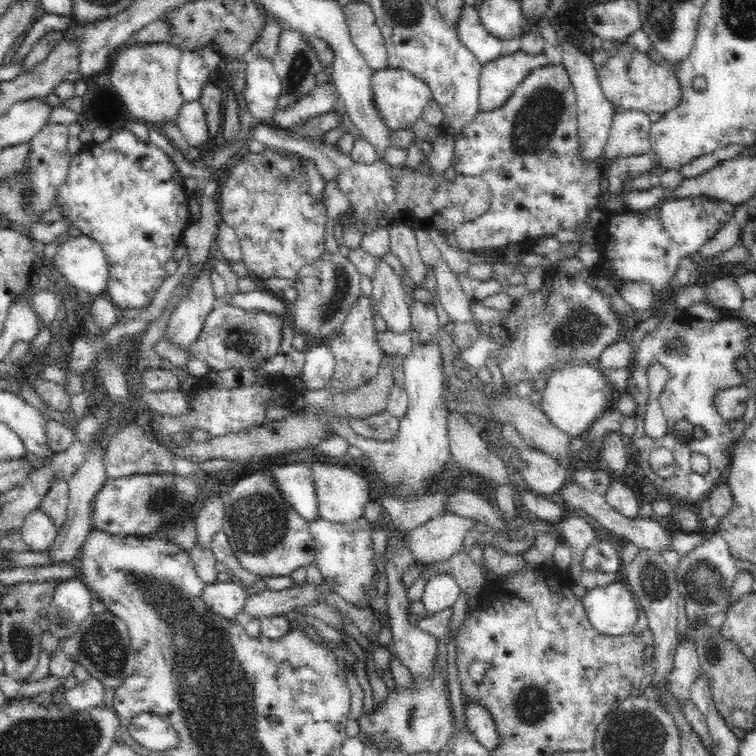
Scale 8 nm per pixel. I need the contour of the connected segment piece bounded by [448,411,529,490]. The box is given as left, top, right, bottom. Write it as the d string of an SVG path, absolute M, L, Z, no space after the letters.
M456 411L448 414L448 438L452 461L470 471L485 477L498 485L514 484L517 489L529 490L518 478L512 477L502 459L490 450L483 437L482 424L472 427L465 415Z

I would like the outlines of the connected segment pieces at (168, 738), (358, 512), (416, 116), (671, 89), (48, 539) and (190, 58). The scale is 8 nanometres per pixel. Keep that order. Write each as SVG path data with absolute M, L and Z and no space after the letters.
M150 712L140 714L131 721L129 734L150 753L179 746L179 737L173 725L166 718Z
M329 458L329 461L330 463L317 461L308 464L315 485L318 516L338 524L362 518L364 506L371 501L371 487L362 475L350 469L350 461L347 460L347 465L344 466L338 464L338 460Z
M386 67L373 71L370 76L370 84L374 105L376 105L382 121L392 131L412 129L413 124L422 119L424 108L430 104L430 100L433 98L432 89L428 87L428 83L404 68Z
M622 40L618 41L615 49L609 51L604 66L594 67L600 79L602 93L618 110L638 110L647 115L650 112L660 112L663 115L680 102L682 91L676 73L665 63L656 64L650 61L647 52L636 51L633 47L624 45Z
M38 508L25 518L19 534L29 546L29 550L45 552L57 537L58 529L56 529L54 521Z
M198 48L181 49L177 81L185 102L199 100L204 86L212 81L213 75L208 72L204 59L198 51Z

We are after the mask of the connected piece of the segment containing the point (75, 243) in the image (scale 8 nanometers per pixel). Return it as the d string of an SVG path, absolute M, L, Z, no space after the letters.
M81 235L76 238L70 237L67 242L60 245L54 258L55 268L61 277L66 279L69 289L85 294L104 294L108 287L109 265L104 252L96 240Z

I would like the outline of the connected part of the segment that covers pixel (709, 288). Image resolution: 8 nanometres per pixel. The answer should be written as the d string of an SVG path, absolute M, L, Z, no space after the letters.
M734 277L716 278L712 282L704 284L706 288L706 300L709 306L724 309L740 310L742 302L747 297L742 294Z

